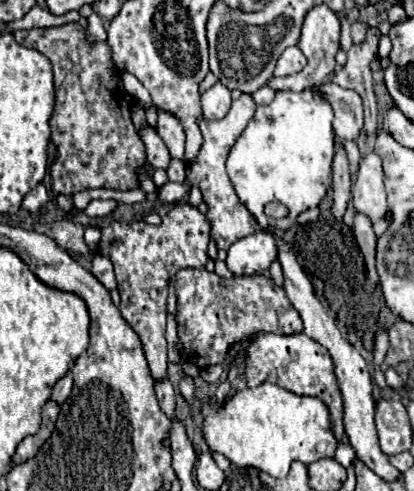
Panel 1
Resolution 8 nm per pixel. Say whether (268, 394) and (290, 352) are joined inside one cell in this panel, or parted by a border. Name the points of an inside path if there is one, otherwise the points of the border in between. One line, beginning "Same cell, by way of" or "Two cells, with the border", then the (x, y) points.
Two cells, with the border (226, 400), (231, 399), (238, 391), (245, 388), (259, 387), (262, 383), (273, 383), (288, 391), (292, 391), (296, 395), (319, 397), (326, 403)

